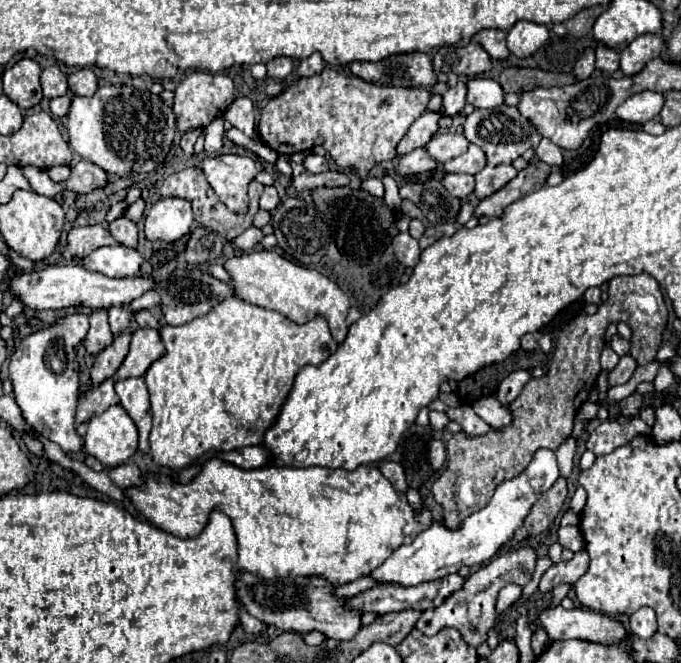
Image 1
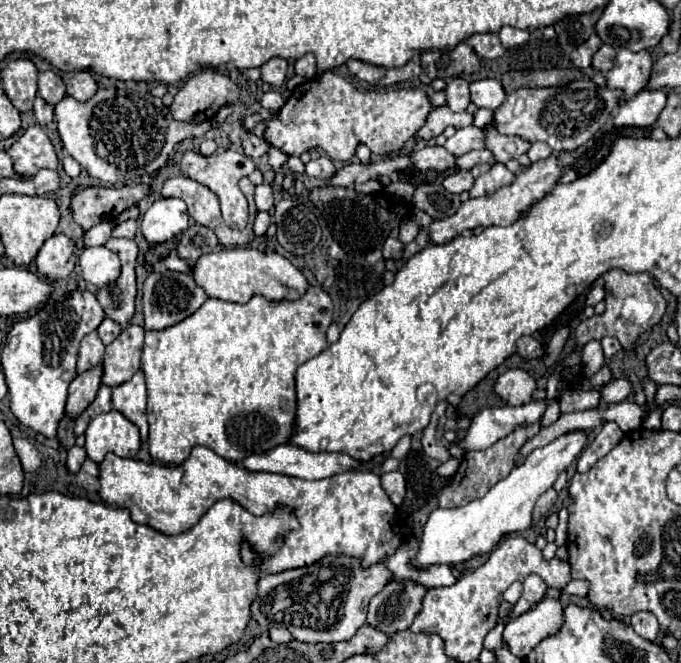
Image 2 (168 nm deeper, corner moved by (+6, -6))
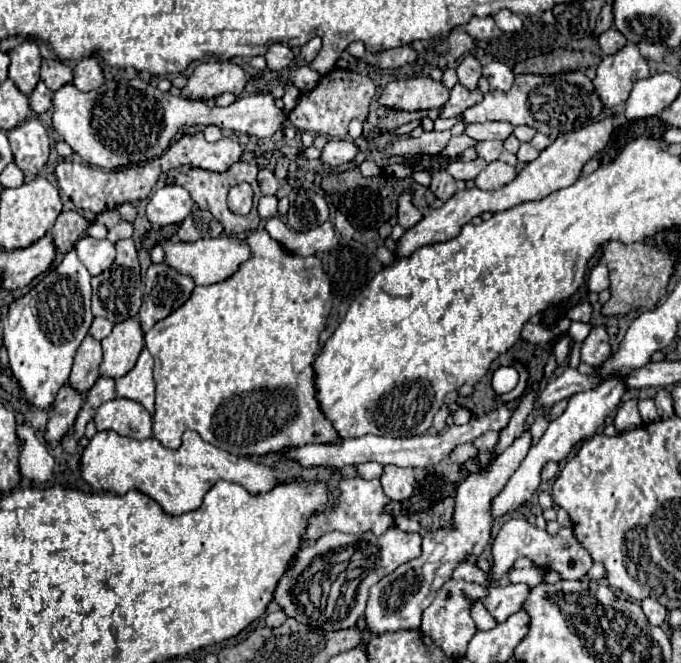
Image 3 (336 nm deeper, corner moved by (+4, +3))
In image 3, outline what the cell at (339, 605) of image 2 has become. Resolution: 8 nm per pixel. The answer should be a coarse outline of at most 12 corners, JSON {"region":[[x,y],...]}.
{"region":[[325,533],[303,543],[275,601],[339,631],[369,589],[421,555],[421,535]]}

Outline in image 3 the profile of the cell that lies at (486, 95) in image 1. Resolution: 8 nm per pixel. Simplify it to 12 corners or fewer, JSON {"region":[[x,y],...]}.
{"region":[[499,61],[485,65],[491,89],[509,91],[515,79],[511,67]]}

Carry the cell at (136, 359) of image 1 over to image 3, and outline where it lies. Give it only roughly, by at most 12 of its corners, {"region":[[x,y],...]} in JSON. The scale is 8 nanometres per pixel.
{"region":[[137,319],[121,321],[101,341],[101,377],[133,369],[143,349]]}

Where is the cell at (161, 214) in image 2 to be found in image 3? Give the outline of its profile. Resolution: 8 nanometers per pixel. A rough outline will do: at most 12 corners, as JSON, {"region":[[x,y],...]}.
{"region":[[179,185],[157,189],[147,205],[155,225],[181,223],[193,199]]}

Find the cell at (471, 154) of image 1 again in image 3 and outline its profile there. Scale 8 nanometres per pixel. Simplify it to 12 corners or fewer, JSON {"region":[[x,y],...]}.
{"region":[[481,141],[477,153],[487,161],[515,165],[503,141]]}

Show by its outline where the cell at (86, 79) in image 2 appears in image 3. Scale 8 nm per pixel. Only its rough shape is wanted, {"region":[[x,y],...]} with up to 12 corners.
{"region":[[95,57],[81,59],[73,85],[79,91],[99,89],[105,81]]}

